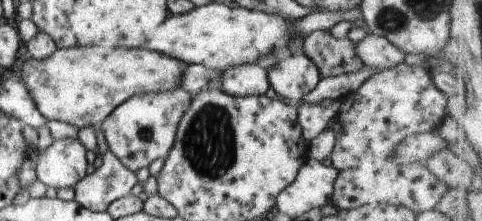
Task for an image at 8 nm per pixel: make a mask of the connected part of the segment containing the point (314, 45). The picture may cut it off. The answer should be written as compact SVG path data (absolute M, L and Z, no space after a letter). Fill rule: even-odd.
M326 30L309 34L304 40L303 52L317 65L322 78L353 74L364 66L355 43L348 37L335 38Z

